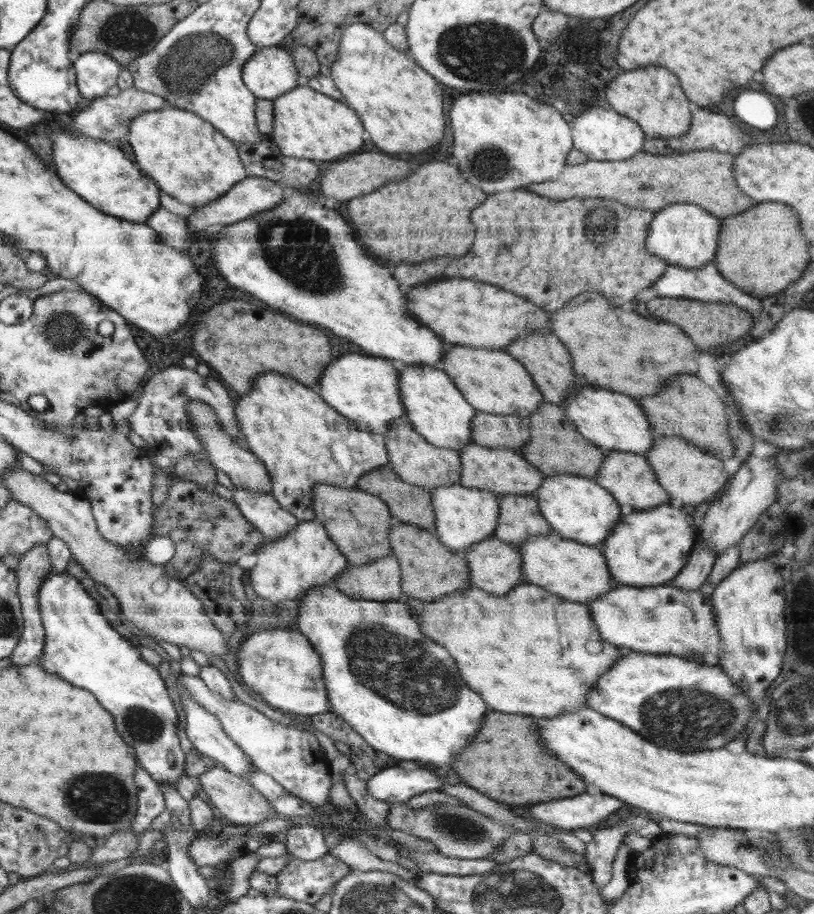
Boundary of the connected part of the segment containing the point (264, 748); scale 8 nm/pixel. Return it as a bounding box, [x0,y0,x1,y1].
[174,673,332,808]

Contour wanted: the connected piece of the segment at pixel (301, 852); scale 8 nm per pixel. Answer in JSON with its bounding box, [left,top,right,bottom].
[283,822,329,860]

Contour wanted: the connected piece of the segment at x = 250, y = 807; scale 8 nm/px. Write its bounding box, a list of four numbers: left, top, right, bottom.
[198,765,278,825]

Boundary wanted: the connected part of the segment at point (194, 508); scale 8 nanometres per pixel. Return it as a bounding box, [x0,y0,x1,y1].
[152,475,266,581]

